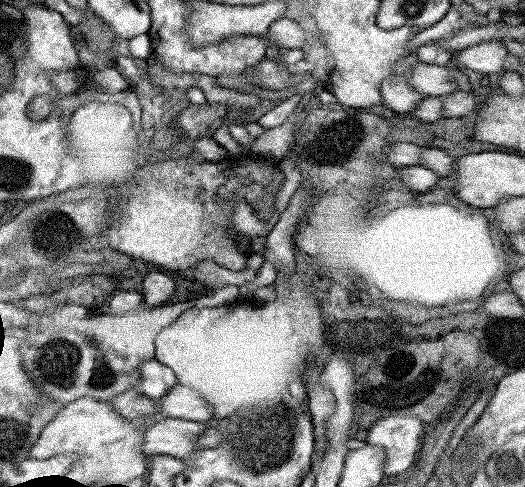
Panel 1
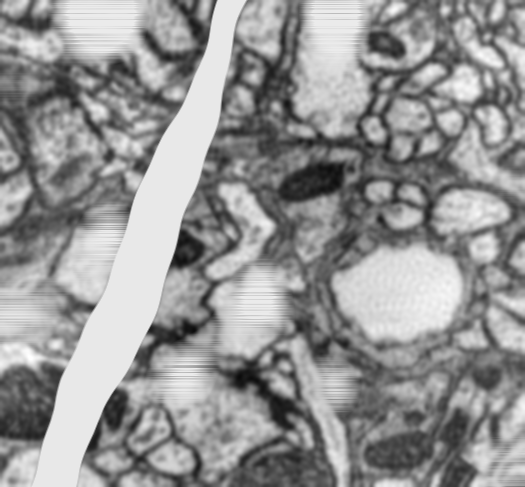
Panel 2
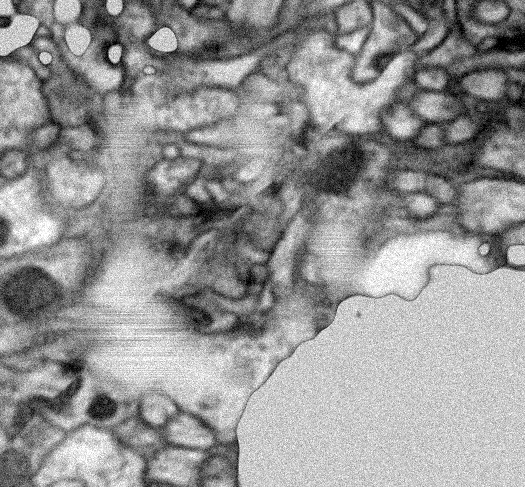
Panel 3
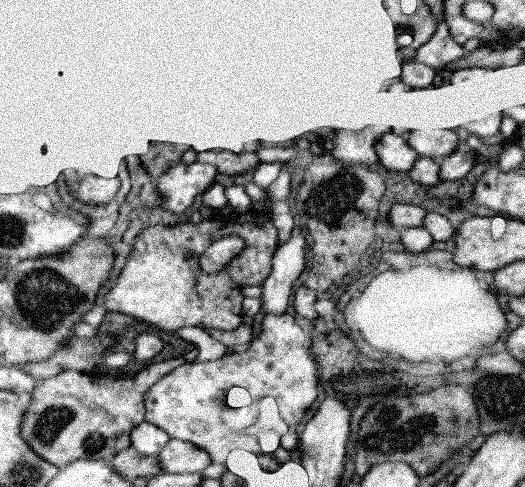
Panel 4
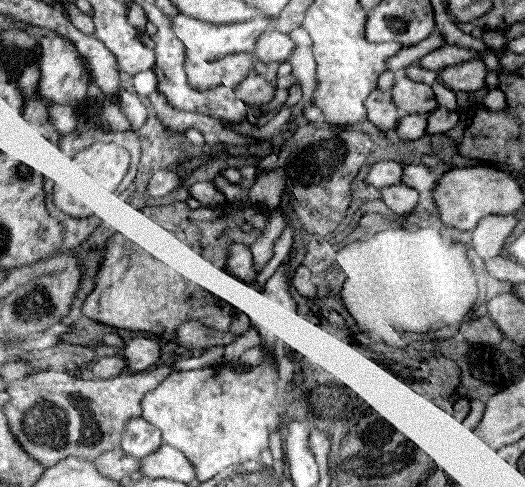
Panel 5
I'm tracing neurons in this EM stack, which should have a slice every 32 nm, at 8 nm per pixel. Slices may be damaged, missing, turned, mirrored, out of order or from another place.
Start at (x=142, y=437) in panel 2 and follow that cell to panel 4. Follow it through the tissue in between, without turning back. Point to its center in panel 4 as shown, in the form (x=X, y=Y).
(x=147, y=438)

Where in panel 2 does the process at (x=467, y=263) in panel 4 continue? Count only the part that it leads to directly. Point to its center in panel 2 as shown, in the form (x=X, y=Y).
(x=456, y=212)

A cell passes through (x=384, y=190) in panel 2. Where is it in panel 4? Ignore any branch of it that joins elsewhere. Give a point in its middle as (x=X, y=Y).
(x=401, y=216)

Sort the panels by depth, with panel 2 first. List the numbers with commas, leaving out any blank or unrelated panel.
2, 5, 1, 3, 4

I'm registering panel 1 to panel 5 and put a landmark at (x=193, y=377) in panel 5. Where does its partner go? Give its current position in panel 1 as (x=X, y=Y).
(x=207, y=316)

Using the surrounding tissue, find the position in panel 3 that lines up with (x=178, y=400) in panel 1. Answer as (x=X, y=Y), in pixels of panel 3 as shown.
(x=177, y=429)

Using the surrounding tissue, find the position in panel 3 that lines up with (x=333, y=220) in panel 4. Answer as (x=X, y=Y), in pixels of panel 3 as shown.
(x=343, y=191)

